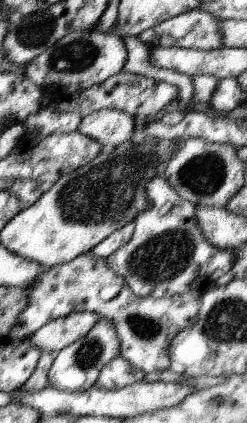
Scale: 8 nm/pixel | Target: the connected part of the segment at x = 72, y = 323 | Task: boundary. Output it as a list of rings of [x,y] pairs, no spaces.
[[[91,311],[71,312],[43,324],[29,337],[29,342],[43,353],[57,353],[75,340],[83,338],[98,318]]]

